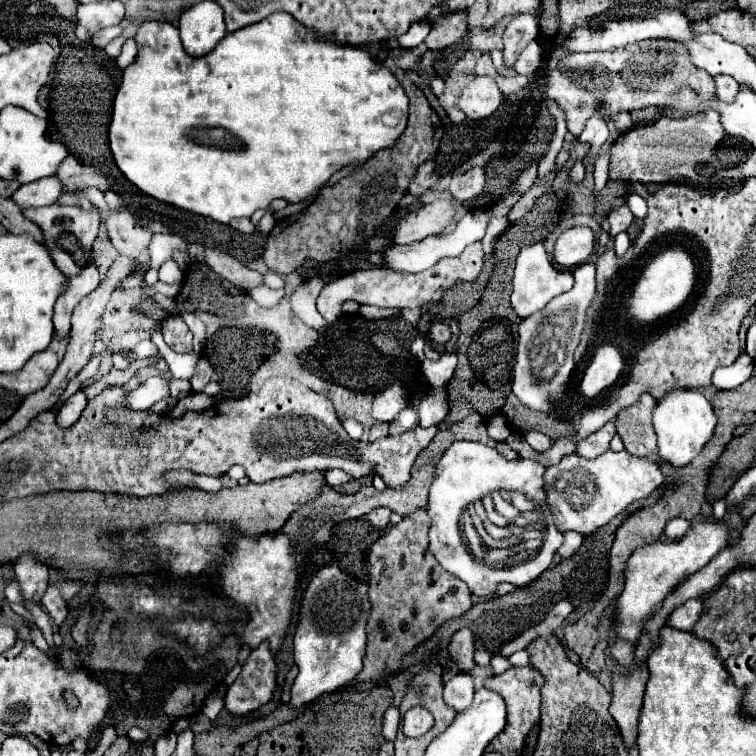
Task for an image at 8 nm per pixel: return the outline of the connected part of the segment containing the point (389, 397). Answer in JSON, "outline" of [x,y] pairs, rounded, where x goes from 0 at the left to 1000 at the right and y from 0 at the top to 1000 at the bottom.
{"outline":[[[522,507],[515,517],[503,517],[495,526],[491,552],[496,557],[520,557],[525,546],[536,538],[536,515]]]}

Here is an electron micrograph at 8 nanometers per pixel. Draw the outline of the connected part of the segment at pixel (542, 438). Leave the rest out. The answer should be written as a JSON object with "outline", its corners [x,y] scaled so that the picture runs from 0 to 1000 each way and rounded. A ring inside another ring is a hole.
{"outline":[[[700,570],[700,573],[694,575],[694,581],[697,581],[697,586],[700,586],[708,597],[724,597],[724,594],[731,589],[731,583],[729,583],[724,575],[713,573],[713,570]]]}

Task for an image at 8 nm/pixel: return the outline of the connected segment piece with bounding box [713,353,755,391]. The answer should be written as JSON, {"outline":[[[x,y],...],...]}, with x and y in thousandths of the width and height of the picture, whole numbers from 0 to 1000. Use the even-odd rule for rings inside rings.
{"outline":[[[985,467],[975,472],[975,478],[964,485],[951,485],[946,493],[943,493],[943,509],[954,517],[962,517],[962,515],[972,515],[978,509],[983,509],[993,493],[996,493],[996,475],[991,475]]]}

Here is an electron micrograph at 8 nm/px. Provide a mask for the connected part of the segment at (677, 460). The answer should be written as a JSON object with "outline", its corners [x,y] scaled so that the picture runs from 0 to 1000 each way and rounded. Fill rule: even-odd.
{"outline":[[[911,515],[888,517],[877,530],[869,533],[864,544],[864,565],[872,581],[872,604],[890,618],[911,615],[927,599],[933,586],[943,578],[946,562],[948,549],[930,520]]]}

